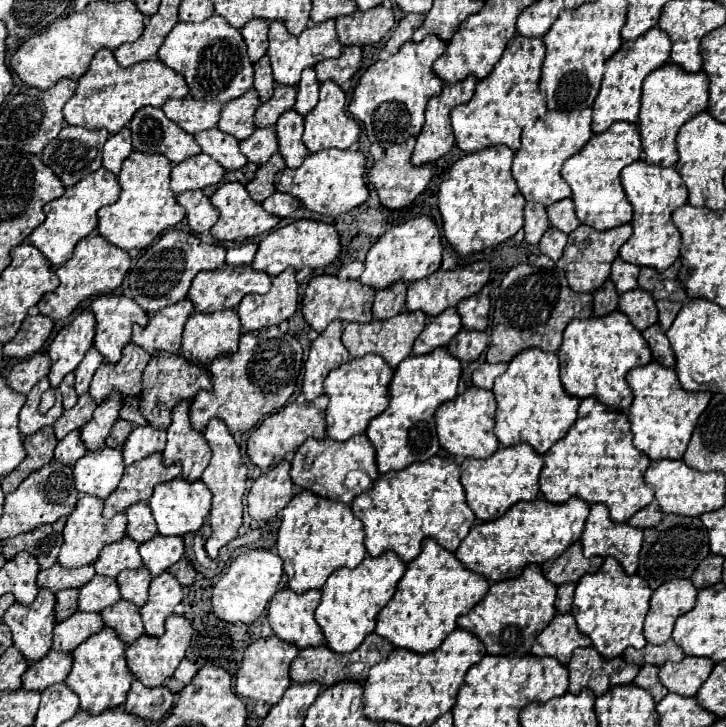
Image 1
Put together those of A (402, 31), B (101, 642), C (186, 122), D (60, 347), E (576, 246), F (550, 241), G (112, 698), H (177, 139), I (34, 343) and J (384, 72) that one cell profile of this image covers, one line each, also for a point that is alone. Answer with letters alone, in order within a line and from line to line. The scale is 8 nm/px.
A
B G
C
D
E
F
H
I
J

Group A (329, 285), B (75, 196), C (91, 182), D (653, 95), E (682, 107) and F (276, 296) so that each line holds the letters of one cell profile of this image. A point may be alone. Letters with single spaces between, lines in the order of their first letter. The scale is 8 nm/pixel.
A
B C
D E
F

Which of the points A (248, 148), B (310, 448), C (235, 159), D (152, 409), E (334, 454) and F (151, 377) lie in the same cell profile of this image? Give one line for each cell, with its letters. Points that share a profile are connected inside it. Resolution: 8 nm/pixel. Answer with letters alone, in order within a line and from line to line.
A
B E
C
D F

